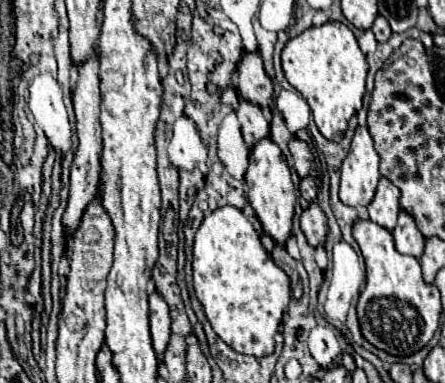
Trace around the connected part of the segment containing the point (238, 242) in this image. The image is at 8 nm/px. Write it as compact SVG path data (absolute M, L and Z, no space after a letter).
M223 206L203 218L193 244L193 286L213 330L235 352L261 358L275 350L273 336L291 300L289 278L275 266L239 208Z

